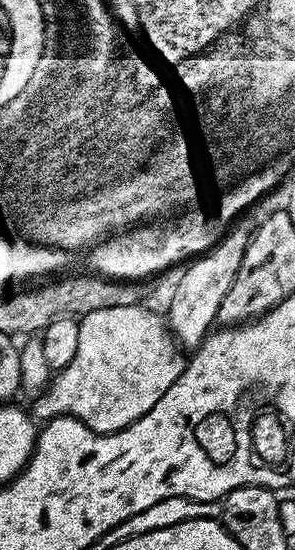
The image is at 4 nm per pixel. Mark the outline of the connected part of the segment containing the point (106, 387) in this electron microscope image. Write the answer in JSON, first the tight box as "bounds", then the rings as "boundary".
{"bounds":[31,304,183,434],"boundary":[[[145,304],[87,312],[80,315],[77,327],[79,348],[75,351],[75,360],[71,360],[67,368],[56,371],[52,375],[53,383],[34,400],[33,406],[31,405],[34,419],[77,418],[98,434],[113,434],[151,412],[151,408],[159,404],[159,396],[163,396],[163,392],[175,384],[182,372],[183,354],[181,358],[182,351],[170,333],[166,319],[161,314],[148,310]]]}

